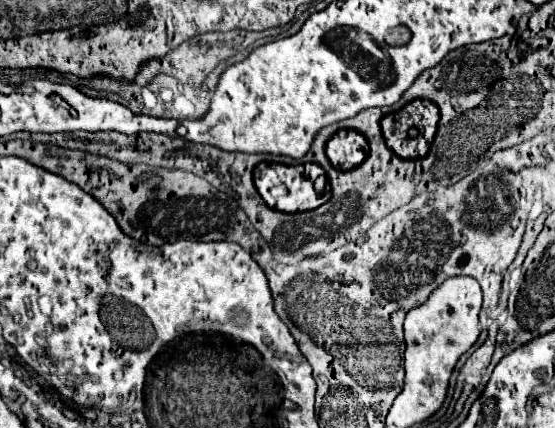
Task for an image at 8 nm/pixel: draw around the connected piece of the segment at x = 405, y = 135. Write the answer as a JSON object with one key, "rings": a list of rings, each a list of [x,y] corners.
{"rings":[[[414,99],[394,113],[410,113],[410,119],[400,121],[396,127],[400,131],[400,145],[394,147],[396,153],[406,155],[406,159],[426,155],[440,119],[438,107],[428,99]]]}

